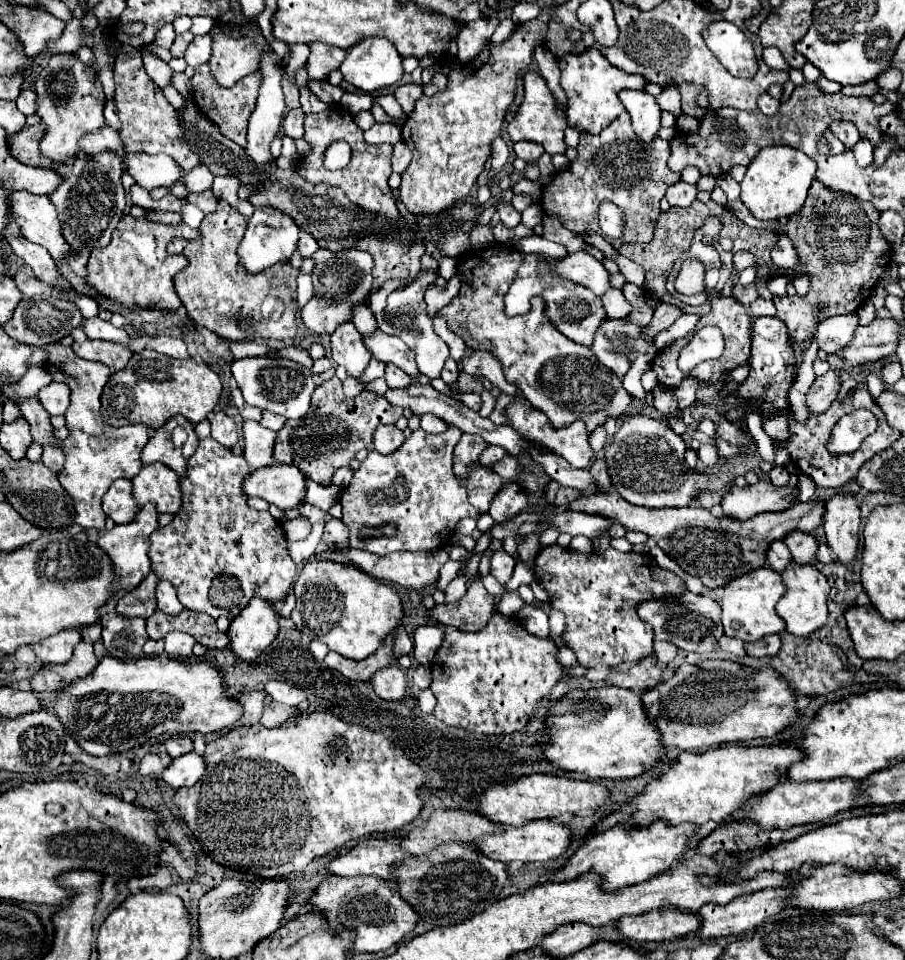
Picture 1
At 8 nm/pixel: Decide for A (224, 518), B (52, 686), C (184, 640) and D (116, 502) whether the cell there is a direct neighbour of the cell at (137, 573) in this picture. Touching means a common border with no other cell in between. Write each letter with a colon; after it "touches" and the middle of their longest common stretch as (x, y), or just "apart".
A: touches (148, 549)
B: apart
C: apart
D: touches (130, 521)

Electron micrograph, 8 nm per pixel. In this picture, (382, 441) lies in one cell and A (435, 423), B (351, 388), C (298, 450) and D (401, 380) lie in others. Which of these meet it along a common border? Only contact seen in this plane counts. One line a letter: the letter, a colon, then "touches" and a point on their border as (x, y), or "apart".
A: apart
B: apart
C: touches (378, 427)
D: apart

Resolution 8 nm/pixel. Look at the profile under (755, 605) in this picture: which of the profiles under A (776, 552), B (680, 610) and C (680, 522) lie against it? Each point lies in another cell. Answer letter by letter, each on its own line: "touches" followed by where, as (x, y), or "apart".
A: touches (773, 569)
B: touches (720, 617)
C: touches (743, 574)

